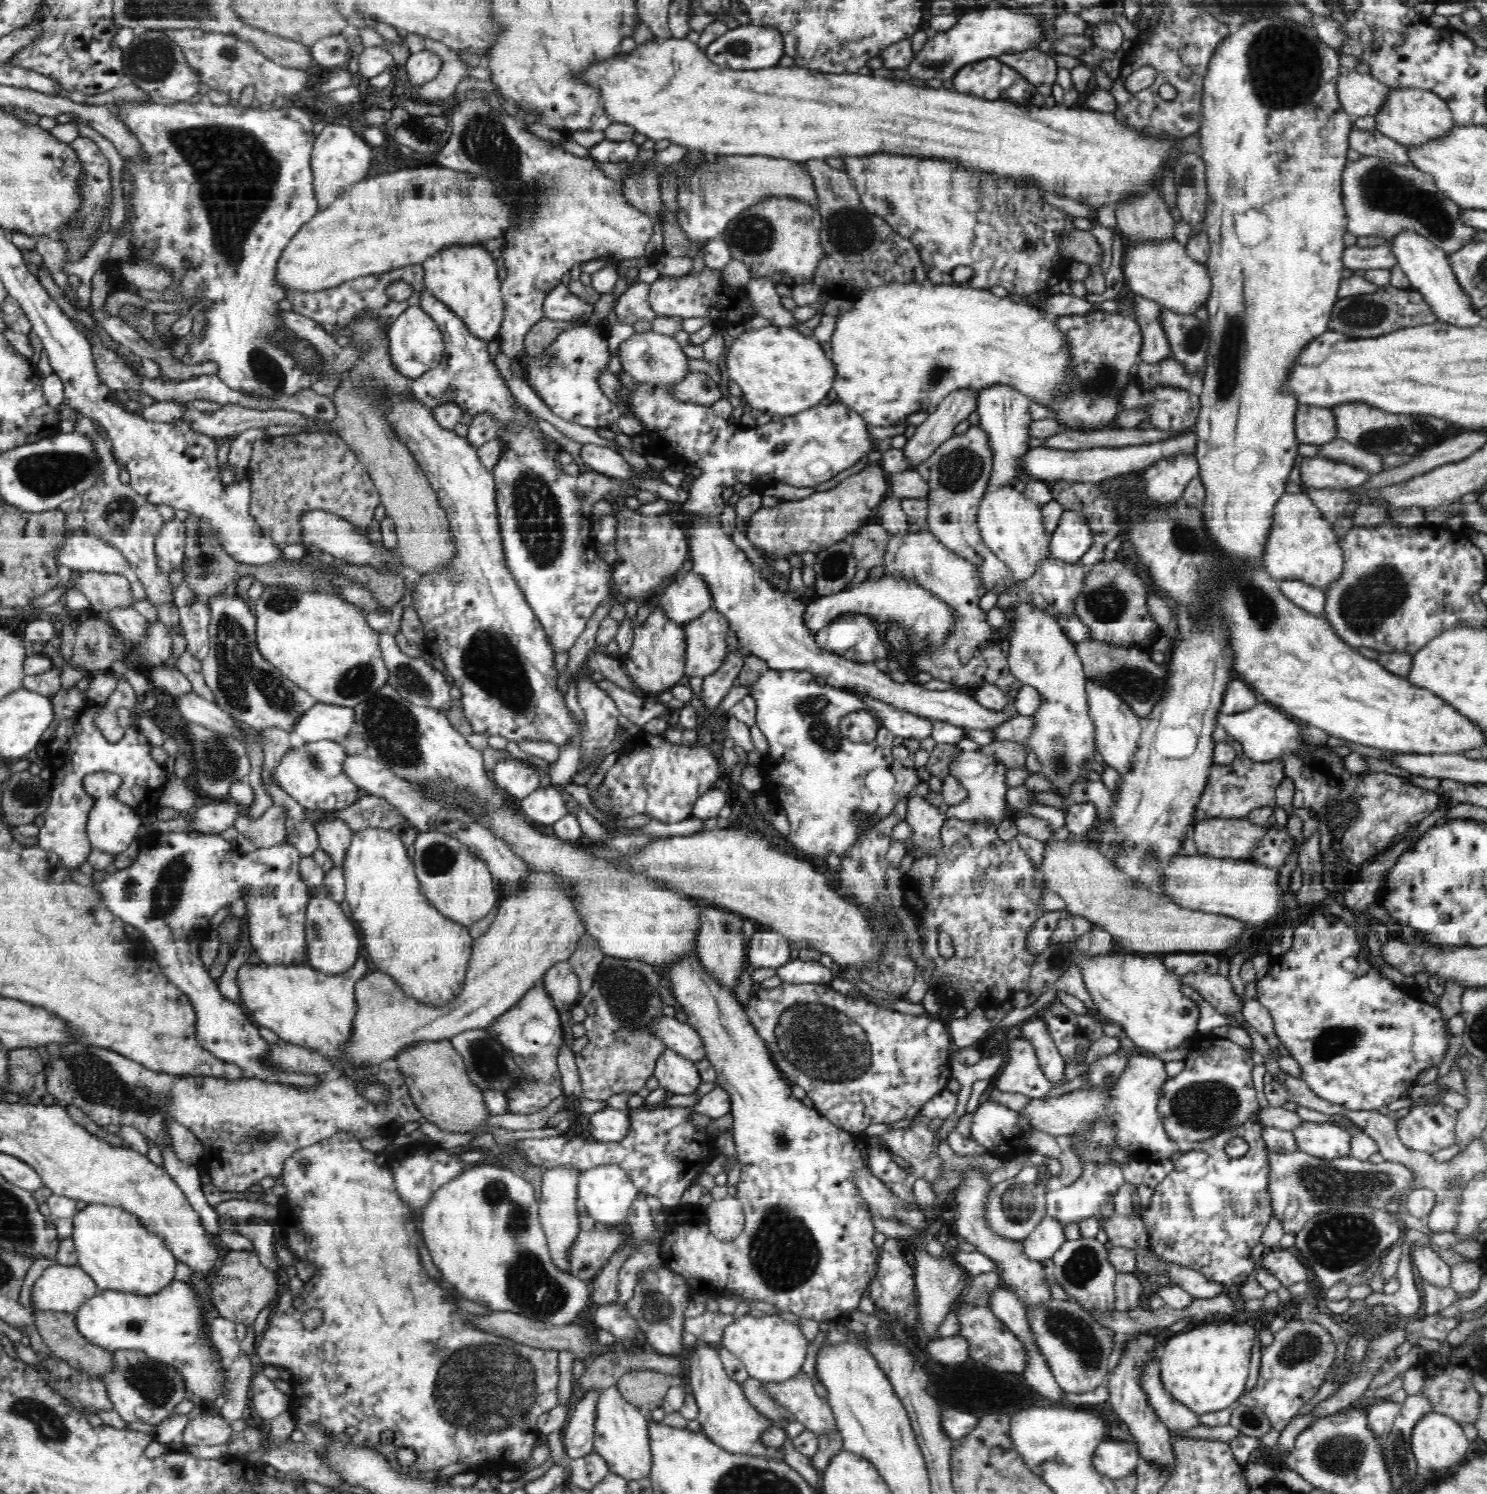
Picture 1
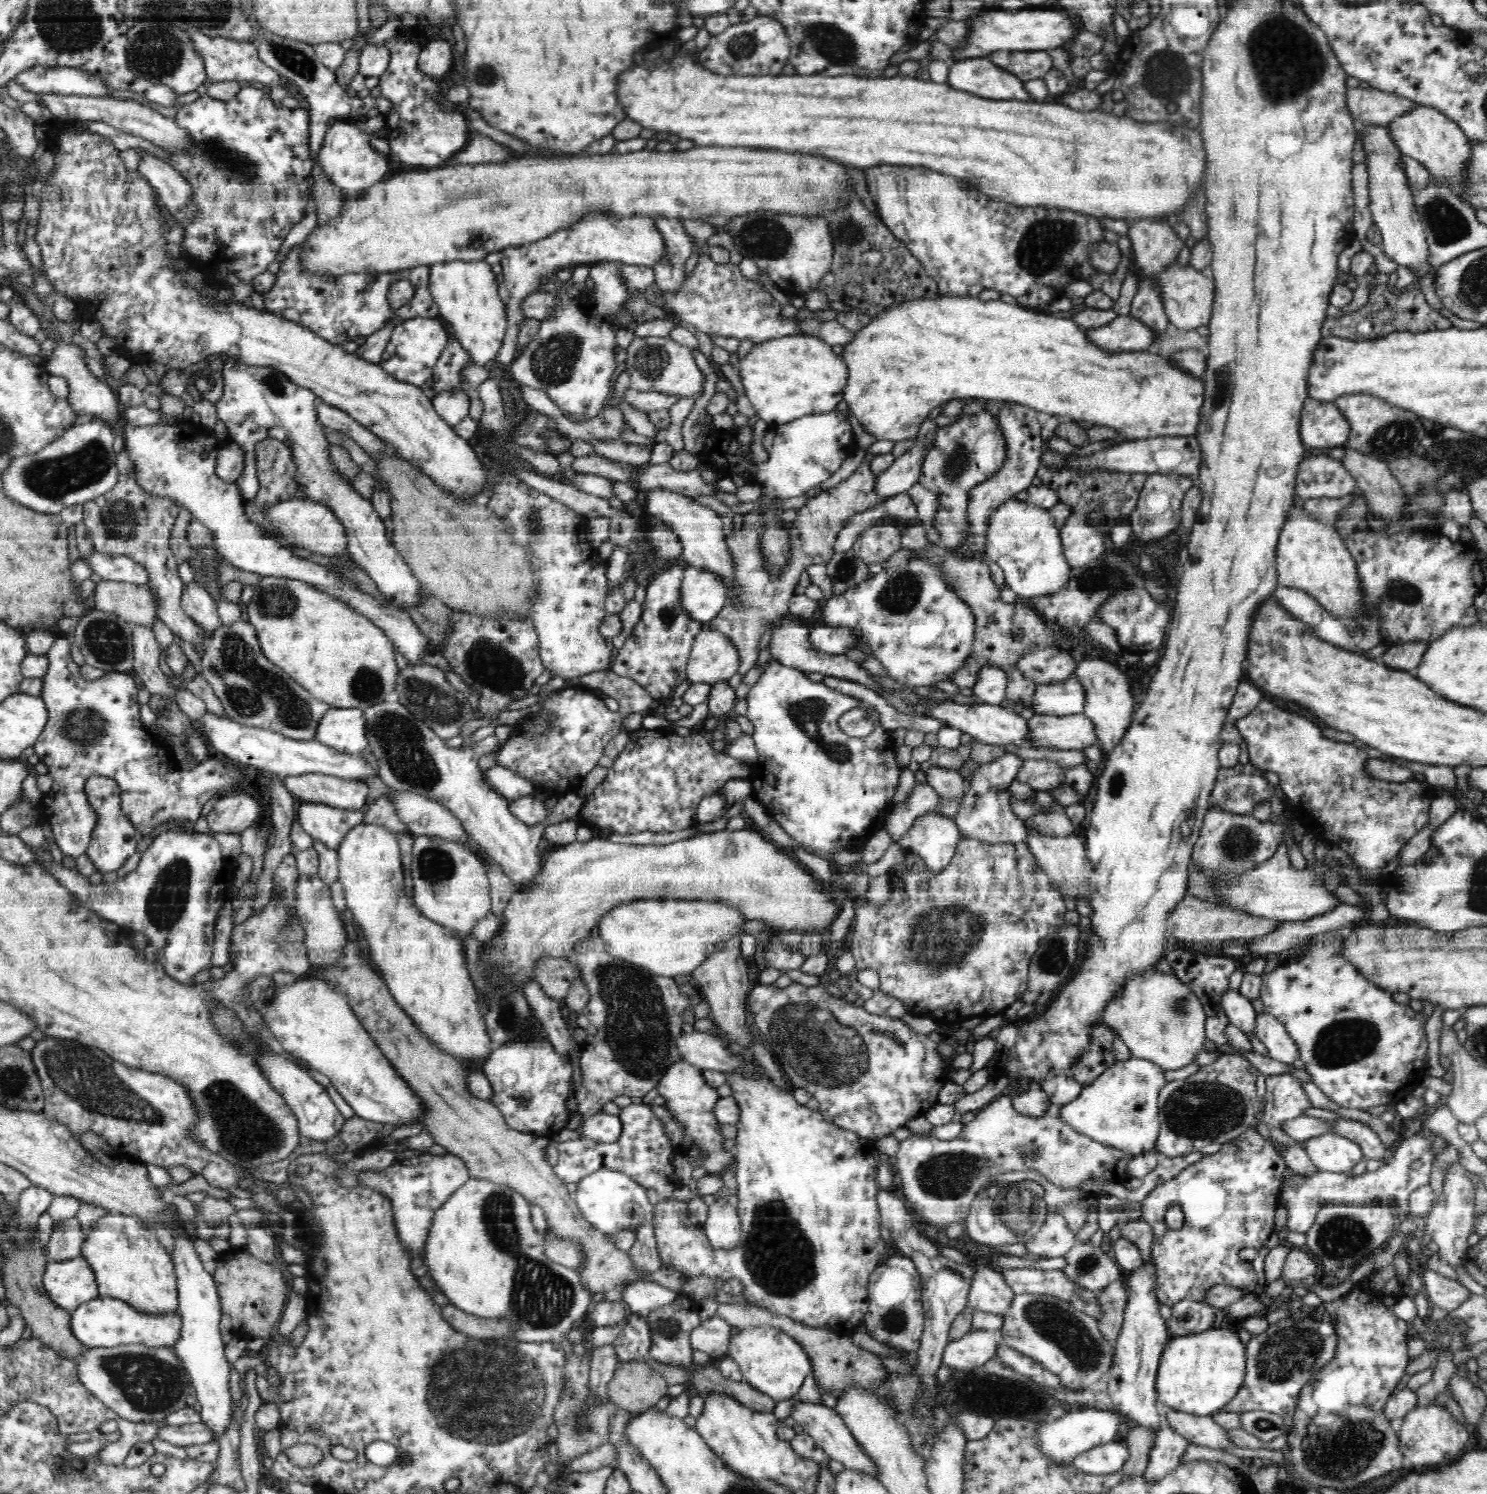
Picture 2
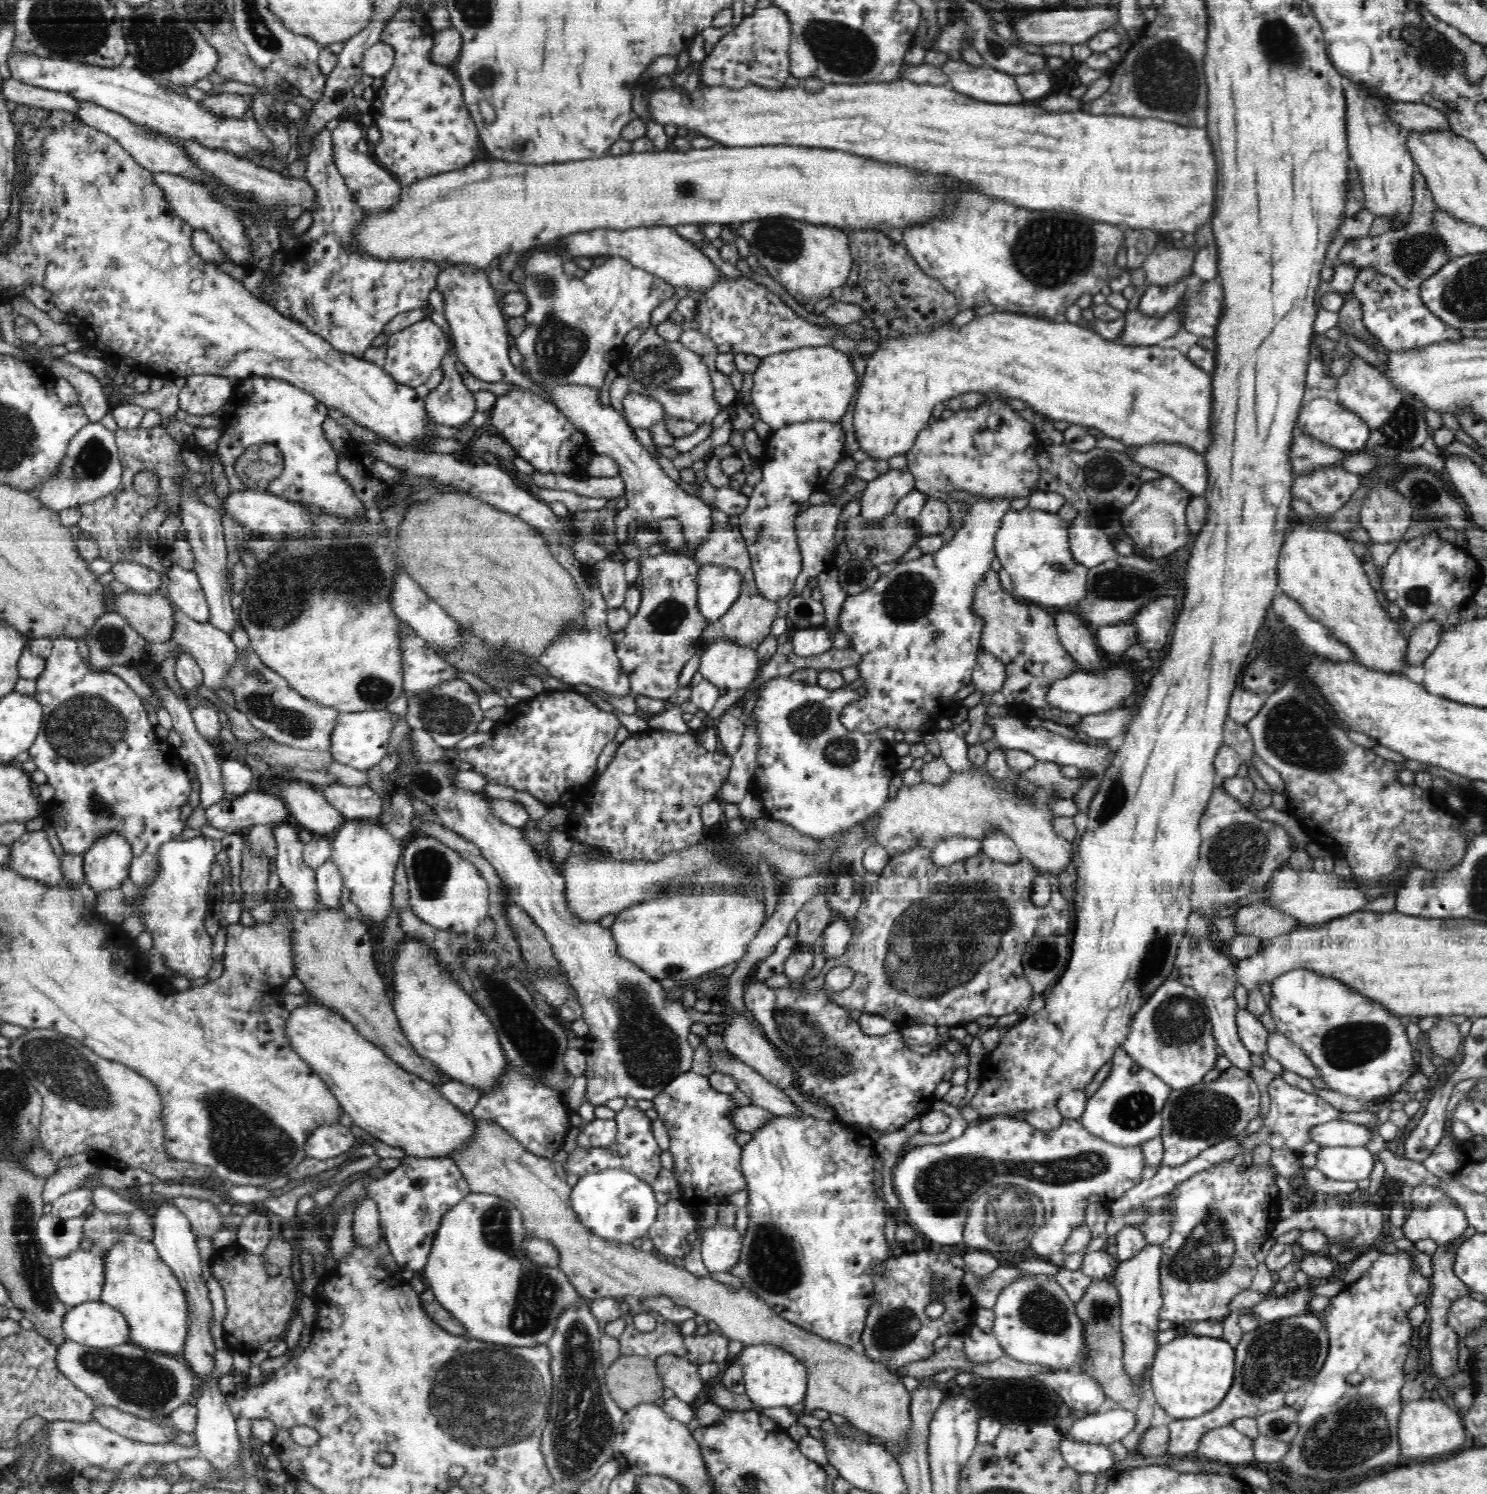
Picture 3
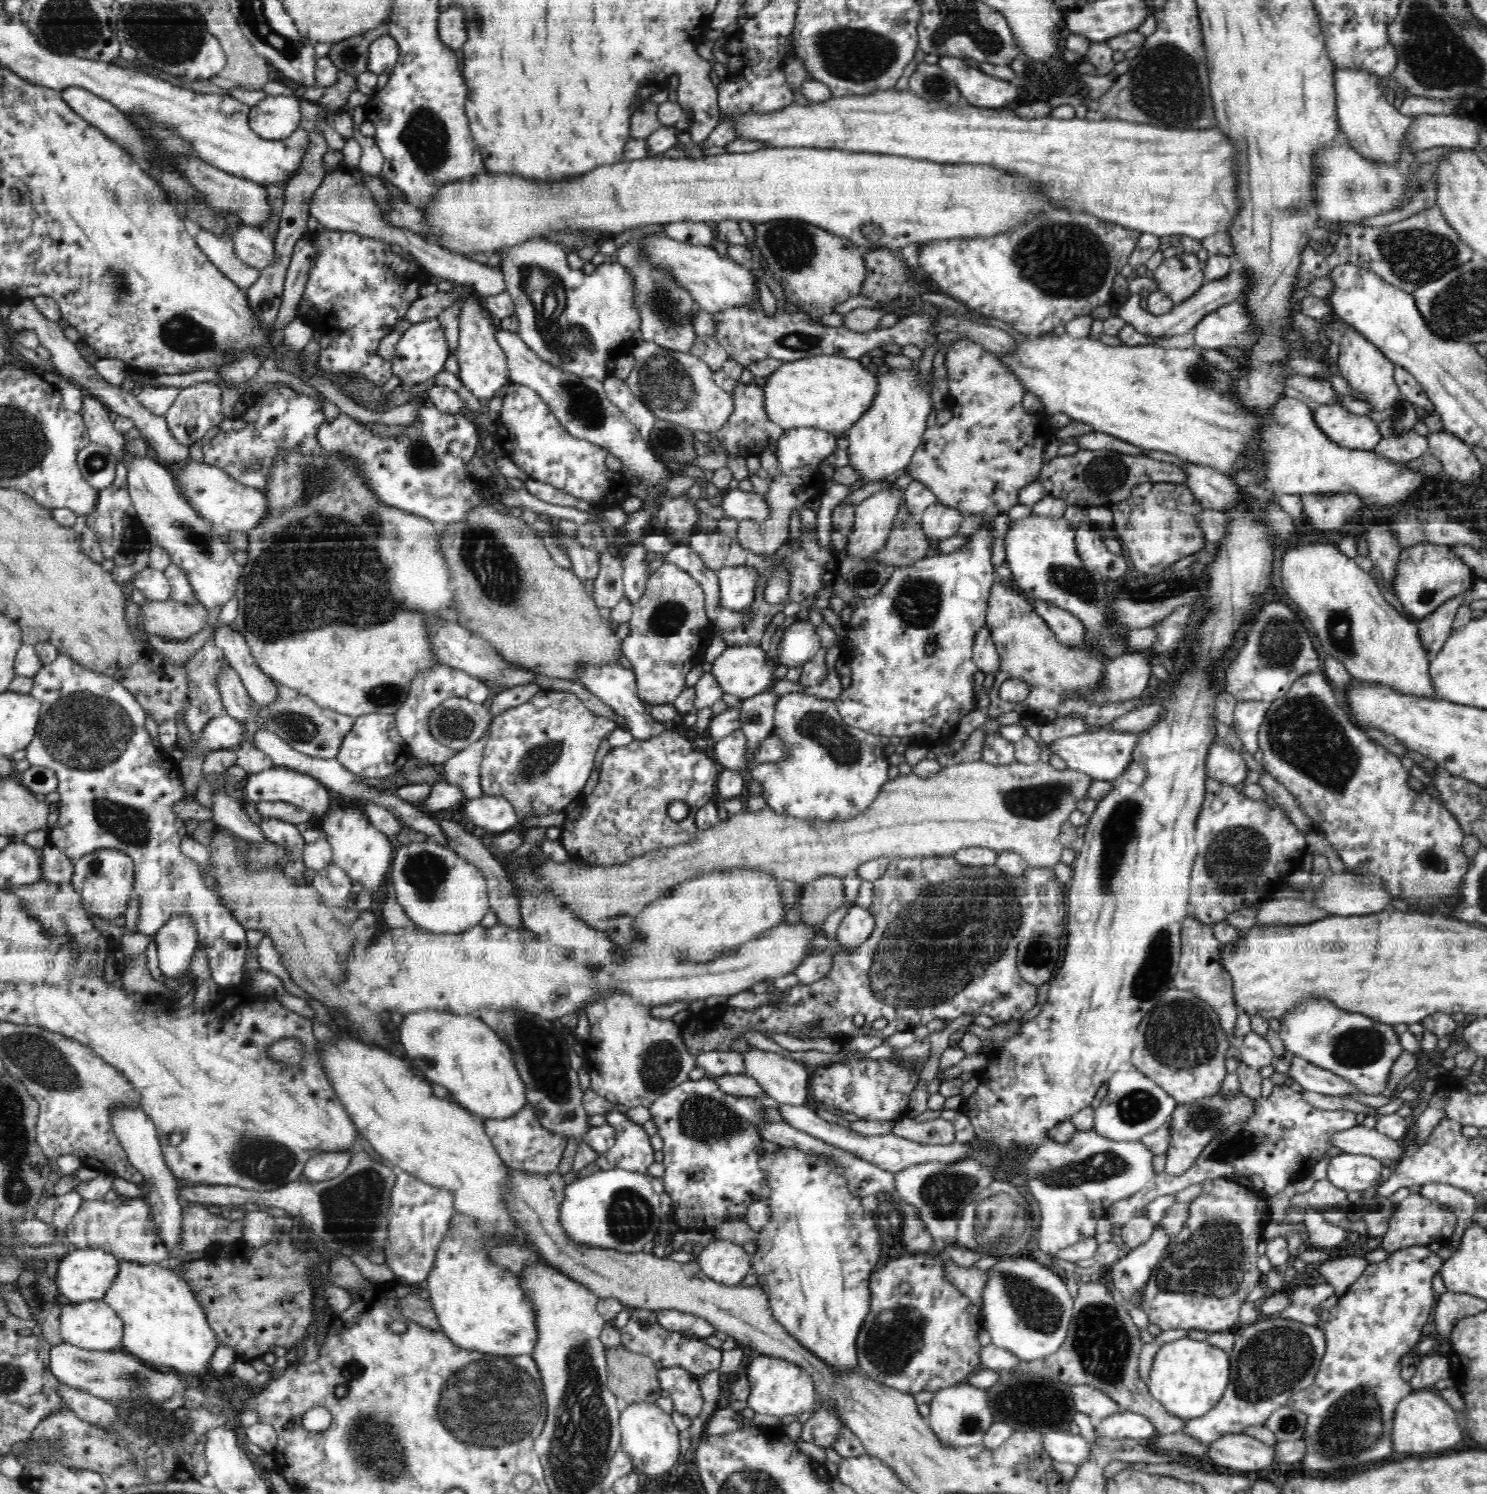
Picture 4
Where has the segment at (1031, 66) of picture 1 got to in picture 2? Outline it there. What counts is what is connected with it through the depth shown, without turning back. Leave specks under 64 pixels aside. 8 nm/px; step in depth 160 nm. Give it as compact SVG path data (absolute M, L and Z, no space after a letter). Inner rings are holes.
M996 51L986 56L994 64L1013 73L1024 82L1042 79L1054 67L1052 55L1048 51Z

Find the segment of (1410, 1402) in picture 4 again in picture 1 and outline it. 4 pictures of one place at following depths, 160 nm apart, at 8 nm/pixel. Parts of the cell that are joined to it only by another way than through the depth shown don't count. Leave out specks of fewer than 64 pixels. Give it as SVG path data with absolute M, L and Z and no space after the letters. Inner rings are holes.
M1434 1411L1415 1422L1410 1441L1417 1466L1428 1470L1442 1470L1463 1462L1470 1444L1462 1425Z

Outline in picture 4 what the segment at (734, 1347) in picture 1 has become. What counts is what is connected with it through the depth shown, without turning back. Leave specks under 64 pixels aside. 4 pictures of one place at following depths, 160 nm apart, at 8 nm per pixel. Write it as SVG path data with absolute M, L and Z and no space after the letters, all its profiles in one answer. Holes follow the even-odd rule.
M760 1356L748 1366L751 1393L748 1396L748 1406L760 1414L770 1416L797 1416L804 1414L814 1406L814 1384L808 1372L796 1366L793 1361L770 1356Z

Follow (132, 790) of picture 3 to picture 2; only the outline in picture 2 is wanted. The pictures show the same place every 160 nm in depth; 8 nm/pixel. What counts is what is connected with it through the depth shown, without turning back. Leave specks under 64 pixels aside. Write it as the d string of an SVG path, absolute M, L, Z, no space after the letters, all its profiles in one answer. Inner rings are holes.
M58 633L54 644L45 655L49 667L43 676L43 687L39 696L49 709L49 719L45 730L41 732L33 747L36 756L47 766L47 773L53 778L53 785L43 795L40 807L43 814L50 816L48 822L54 832L56 845L64 855L76 859L78 856L87 855L91 833L94 831L97 819L84 790L86 780L90 776L107 776L118 783L121 811L137 826L140 835L156 834L154 831L158 827L172 823L176 818L187 820L188 823L200 823L202 808L214 794L221 796L234 792L236 786L240 786L247 777L236 767L223 766L218 759L208 759L196 765L191 771L180 768L171 751L171 746L157 740L140 720L138 688L134 679L126 673L107 672L93 681L85 680L80 675L80 660L75 655L69 636Z

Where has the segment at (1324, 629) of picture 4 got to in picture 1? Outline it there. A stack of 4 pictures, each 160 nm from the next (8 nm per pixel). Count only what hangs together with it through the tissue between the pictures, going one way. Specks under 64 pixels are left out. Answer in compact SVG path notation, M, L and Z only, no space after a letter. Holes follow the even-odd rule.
M1305 491L1300 494L1284 493L1271 514L1261 562L1274 580L1301 580L1325 591L1342 573L1343 554L1338 540L1333 523L1319 513Z

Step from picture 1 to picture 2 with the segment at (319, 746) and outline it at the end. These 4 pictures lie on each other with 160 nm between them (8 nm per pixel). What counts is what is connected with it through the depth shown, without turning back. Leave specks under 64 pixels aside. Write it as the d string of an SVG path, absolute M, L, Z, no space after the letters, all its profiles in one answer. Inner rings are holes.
M302 773L282 780L295 796L308 803L322 803L344 811L361 809L370 789L362 780L344 780L325 773Z

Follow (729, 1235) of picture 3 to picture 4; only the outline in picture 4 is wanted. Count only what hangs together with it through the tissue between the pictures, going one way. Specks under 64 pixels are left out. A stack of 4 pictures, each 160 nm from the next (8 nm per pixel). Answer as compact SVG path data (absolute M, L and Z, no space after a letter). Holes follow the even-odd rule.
M716 1237L697 1258L704 1274L719 1283L738 1286L752 1274L750 1254L736 1241Z

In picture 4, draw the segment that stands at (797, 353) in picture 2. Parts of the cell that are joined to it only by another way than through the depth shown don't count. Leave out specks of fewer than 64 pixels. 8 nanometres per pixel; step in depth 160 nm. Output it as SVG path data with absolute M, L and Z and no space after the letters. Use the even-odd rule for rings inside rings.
M823 353L784 362L762 381L762 392L766 415L778 427L784 430L813 427L840 436L867 412L876 396L877 383L858 359Z

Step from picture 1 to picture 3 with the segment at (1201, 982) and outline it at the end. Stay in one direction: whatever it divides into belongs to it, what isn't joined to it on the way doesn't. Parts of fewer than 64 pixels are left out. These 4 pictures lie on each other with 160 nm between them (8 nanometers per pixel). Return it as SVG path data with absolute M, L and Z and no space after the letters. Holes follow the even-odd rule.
M1247 1008L1236 1010L1236 1024L1242 1044L1251 1054L1267 1055L1267 1028Z

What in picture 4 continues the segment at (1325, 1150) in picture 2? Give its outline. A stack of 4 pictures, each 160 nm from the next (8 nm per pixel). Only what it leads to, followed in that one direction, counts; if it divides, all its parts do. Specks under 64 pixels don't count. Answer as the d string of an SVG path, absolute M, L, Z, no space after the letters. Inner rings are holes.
M1343 1152L1333 1156L1327 1167L1327 1179L1346 1192L1365 1191L1378 1185L1387 1173L1387 1164L1362 1153Z

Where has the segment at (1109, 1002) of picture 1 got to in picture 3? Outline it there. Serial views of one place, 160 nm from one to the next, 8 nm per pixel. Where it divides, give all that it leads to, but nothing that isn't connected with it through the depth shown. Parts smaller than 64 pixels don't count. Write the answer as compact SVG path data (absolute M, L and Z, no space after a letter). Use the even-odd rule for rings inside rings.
M1169 977L1132 1016L1122 1047L1142 1068L1153 1072L1174 1090L1198 1084L1214 1070L1219 1057L1216 1046L1204 999L1193 988Z

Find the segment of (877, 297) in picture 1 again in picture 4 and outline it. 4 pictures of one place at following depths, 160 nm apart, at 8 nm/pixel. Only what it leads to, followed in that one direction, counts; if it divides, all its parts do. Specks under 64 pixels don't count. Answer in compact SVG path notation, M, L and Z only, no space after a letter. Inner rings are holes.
M1068 334L1064 336L1040 336L1028 342L1020 342L1018 350L1014 344L1014 348L1010 352L996 352L994 357L998 359L998 363L1002 363L1012 375L1019 380L1020 385L1028 392L1036 394L1048 414L1056 414L1056 412L1064 412L1074 421L1082 422L1094 427L1095 432L1104 433L1106 435L1114 436L1116 439L1123 440L1123 442L1133 444L1136 447L1146 450L1162 450L1162 452L1169 452L1179 456L1184 461L1193 461L1194 464L1209 465L1210 468L1218 472L1222 472L1222 468L1226 468L1226 464L1230 464L1230 460L1234 460L1234 456L1238 456L1238 448L1242 448L1242 440L1246 440L1246 436L1250 436L1250 416L1238 416L1238 412L1234 412L1234 404L1230 404L1230 396L1226 396L1226 384L1230 384L1230 376L1224 370L1217 370L1209 365L1203 359L1199 349L1192 348L1162 348L1158 346L1106 346L1102 342L1096 342L1096 339L1090 338L1072 338ZM892 370L886 376L878 374L877 392L874 400L869 405L866 413L855 422L846 432L849 439L847 448L849 466L859 472L859 485L872 483L872 480L883 480L886 476L896 476L900 471L907 469L911 456L914 456L916 448L922 442L926 433L927 419L932 411L930 390L926 392L924 386L918 384L918 370Z

